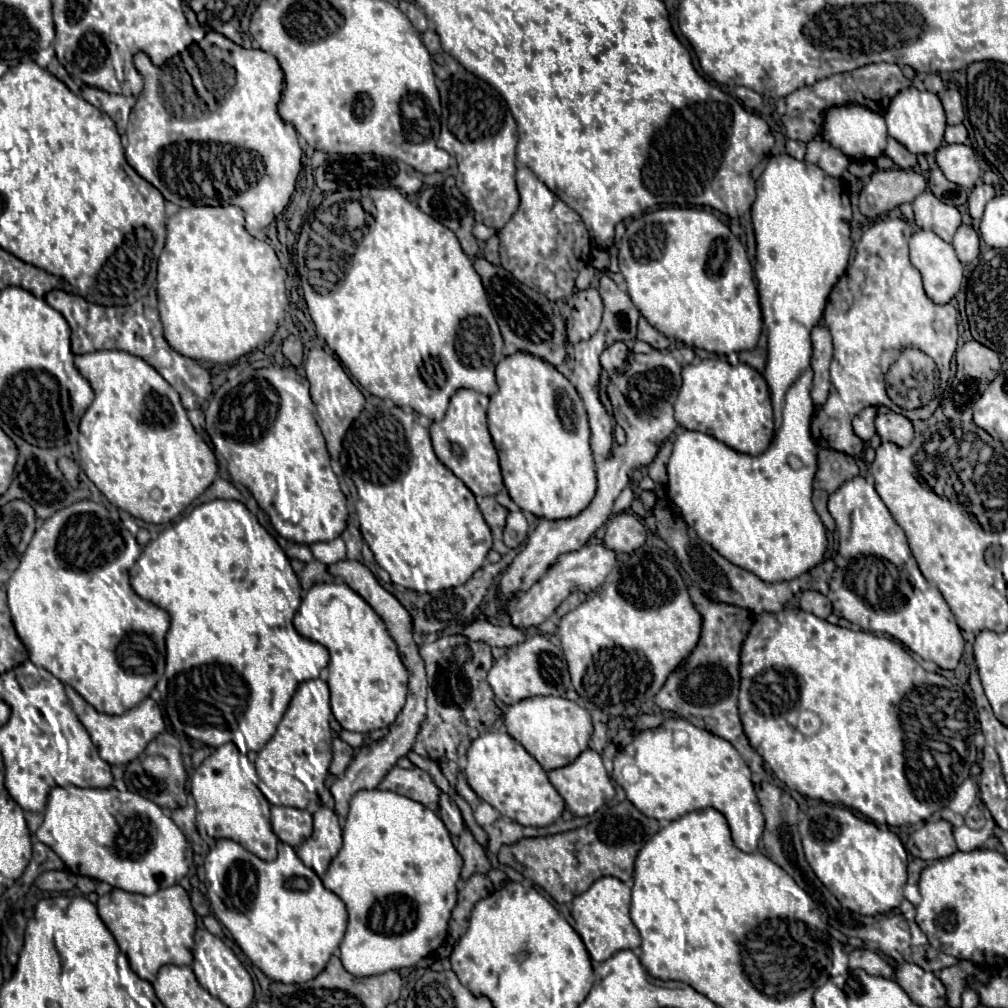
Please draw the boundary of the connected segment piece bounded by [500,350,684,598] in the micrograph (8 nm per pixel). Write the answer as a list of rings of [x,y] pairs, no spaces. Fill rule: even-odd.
[[[654,350],[650,354],[632,354],[626,370],[622,374],[612,374],[608,384],[608,396],[614,408],[614,418],[626,432],[626,444],[618,444],[616,448],[612,448],[610,456],[604,462],[596,464],[596,474],[598,474],[596,496],[578,516],[562,518],[562,520],[540,518],[536,530],[528,536],[522,552],[502,574],[500,592],[504,598],[528,590],[534,582],[538,582],[546,574],[546,570],[556,562],[560,554],[580,550],[590,540],[590,536],[608,522],[614,500],[626,488],[636,464],[650,464],[658,454],[662,442],[676,430],[678,422],[674,418],[672,404],[682,384],[680,370],[684,368],[682,364],[684,360],[680,360],[680,356],[682,356],[680,350],[664,350],[664,352]]]

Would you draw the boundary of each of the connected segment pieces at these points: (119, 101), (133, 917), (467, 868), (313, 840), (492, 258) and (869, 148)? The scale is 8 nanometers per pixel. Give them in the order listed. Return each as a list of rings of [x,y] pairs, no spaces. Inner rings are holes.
[[[88,86],[88,88],[82,90],[82,98],[88,100],[90,104],[94,104],[98,110],[106,112],[106,114],[114,120],[114,124],[116,124],[120,136],[124,134],[126,124],[128,124],[130,110],[132,110],[132,106],[136,104],[136,97],[108,94],[108,92],[104,92],[104,90],[90,88],[90,86]]]
[[[182,886],[160,890],[156,896],[130,894],[120,888],[104,894],[98,900],[98,914],[118,942],[118,948],[128,956],[130,968],[144,980],[154,982],[160,966],[192,962],[196,914],[190,904],[190,896]]]
[[[468,828],[462,830],[462,834],[458,836],[458,844],[456,850],[462,854],[464,858],[464,868],[462,868],[462,878],[468,880],[472,874],[488,874],[492,870],[484,848],[474,840],[472,832]]]
[[[320,806],[314,812],[314,832],[304,844],[300,844],[300,848],[296,848],[296,854],[308,868],[322,876],[340,850],[340,844],[342,828],[338,814],[328,806]]]
[[[496,234],[486,240],[484,258],[486,258],[488,262],[492,262],[492,264],[500,264],[500,258],[498,258],[498,236],[496,236]]]
[[[844,104],[844,106],[828,108],[828,112],[824,112],[824,132],[822,132],[824,142],[828,142],[828,126],[842,126],[840,128],[842,132],[836,136],[834,148],[838,148],[850,160],[874,160],[884,154],[888,132],[882,114],[872,112],[860,104]]]

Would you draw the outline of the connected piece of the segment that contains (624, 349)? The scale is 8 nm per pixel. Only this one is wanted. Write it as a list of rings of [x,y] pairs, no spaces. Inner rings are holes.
[[[616,342],[602,352],[600,362],[602,362],[604,370],[612,372],[612,370],[620,370],[624,366],[624,362],[628,360],[628,356],[630,356],[630,348],[624,342]]]

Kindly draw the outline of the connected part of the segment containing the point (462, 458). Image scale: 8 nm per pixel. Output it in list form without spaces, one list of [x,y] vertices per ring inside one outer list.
[[[462,388],[452,396],[446,416],[440,422],[430,424],[436,456],[442,456],[442,464],[450,468],[474,492],[474,496],[496,496],[504,488],[498,454],[486,424],[488,405],[489,397],[476,390]]]

